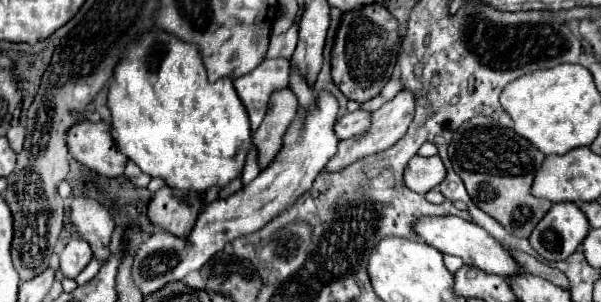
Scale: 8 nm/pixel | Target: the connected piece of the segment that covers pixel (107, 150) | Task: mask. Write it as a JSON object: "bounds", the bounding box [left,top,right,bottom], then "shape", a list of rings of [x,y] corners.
{"bounds":[68,120,126,176],"shape":[[[82,120],[68,132],[70,154],[84,166],[96,170],[102,176],[120,176],[126,166],[126,156],[118,152],[118,146],[110,134],[108,122]]]}

